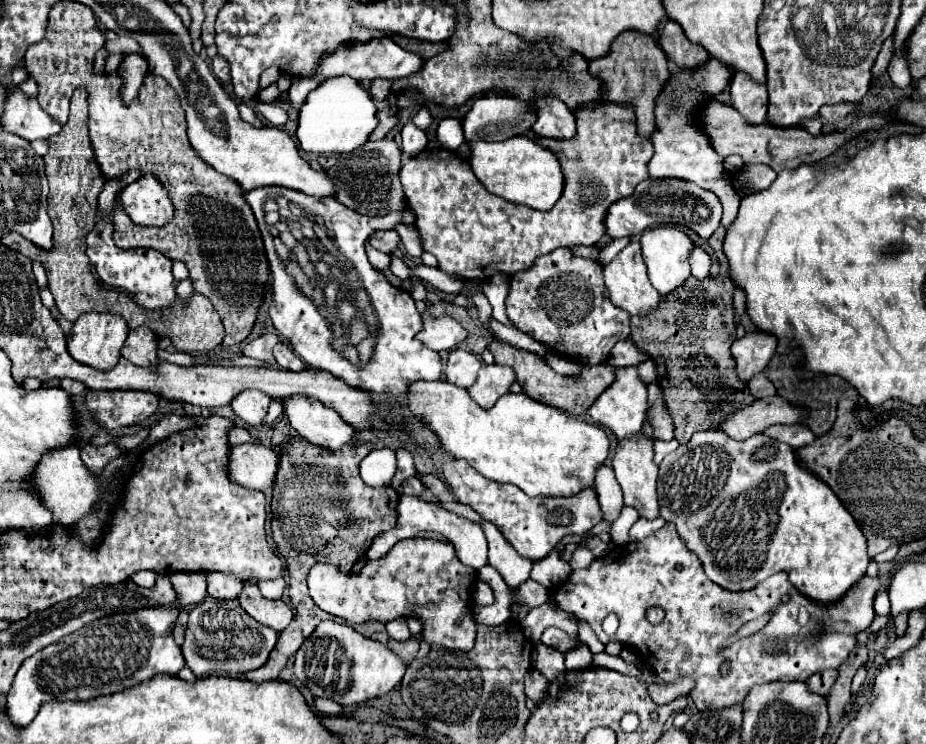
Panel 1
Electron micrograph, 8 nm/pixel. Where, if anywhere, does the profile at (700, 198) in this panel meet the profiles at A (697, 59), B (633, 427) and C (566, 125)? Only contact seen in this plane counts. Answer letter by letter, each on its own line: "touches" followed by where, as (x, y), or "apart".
A: apart
B: apart
C: apart

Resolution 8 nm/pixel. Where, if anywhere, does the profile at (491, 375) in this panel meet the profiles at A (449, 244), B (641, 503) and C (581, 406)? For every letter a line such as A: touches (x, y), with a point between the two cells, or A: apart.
A: apart
B: apart
C: touches (509, 367)

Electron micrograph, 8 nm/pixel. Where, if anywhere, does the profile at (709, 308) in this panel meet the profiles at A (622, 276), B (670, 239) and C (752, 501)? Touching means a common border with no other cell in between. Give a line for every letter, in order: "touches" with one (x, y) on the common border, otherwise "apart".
A: touches (649, 312)
B: touches (676, 288)
C: touches (697, 432)

